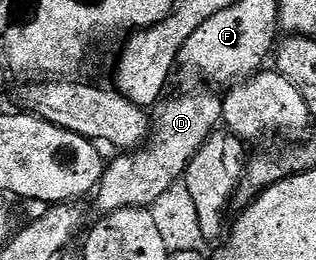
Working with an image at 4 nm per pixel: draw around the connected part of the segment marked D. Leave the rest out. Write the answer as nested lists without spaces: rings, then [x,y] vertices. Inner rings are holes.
[[[187,91],[184,95],[175,95],[172,99],[164,98],[154,108],[153,118],[149,123],[149,134],[145,142],[130,150],[116,154],[116,159],[106,164],[103,176],[94,192],[95,207],[99,213],[120,211],[126,207],[150,208],[171,186],[178,184],[187,174],[189,161],[201,149],[201,145],[217,130],[223,122],[223,100],[211,91]]]

